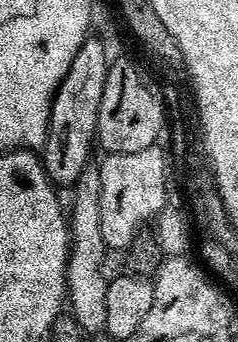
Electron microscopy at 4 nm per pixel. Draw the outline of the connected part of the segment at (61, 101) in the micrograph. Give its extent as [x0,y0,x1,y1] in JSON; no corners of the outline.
[41,38,109,186]

